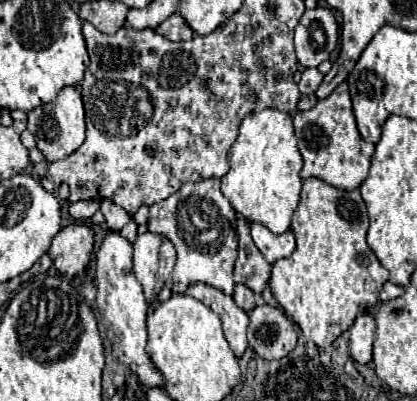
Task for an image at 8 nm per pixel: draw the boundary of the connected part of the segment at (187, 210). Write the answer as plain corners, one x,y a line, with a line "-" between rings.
219,180
187,182
179,192
149,208
149,232
165,234
177,248
171,290
183,294
189,284
203,282
233,294
233,264
237,260
237,220
231,202
221,194

